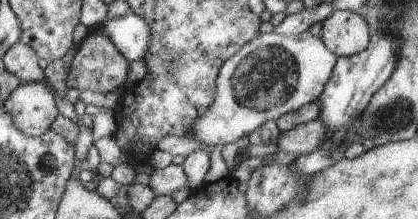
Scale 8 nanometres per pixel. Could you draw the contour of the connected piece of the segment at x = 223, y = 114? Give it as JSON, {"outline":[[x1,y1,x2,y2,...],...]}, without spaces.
{"outline":[[309,29,291,36,261,33,232,57,221,72,221,80,217,80,217,104,192,126,192,138,208,148,237,142,267,120,275,121,286,112,317,101,339,60,321,36,311,34]]}

